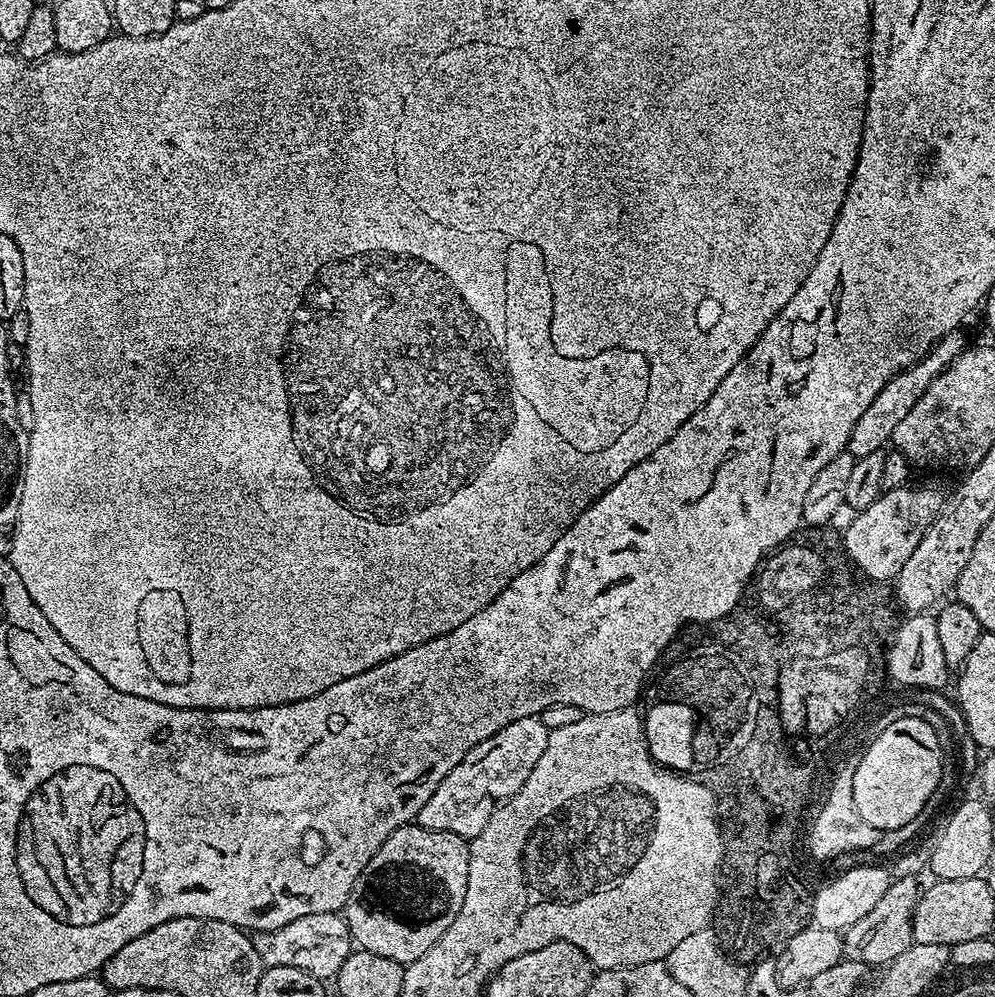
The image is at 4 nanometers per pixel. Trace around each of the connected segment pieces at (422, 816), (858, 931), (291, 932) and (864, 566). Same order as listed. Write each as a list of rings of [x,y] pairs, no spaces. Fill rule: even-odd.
[[[527,716],[518,718],[518,722],[510,722],[510,726],[498,730],[498,734],[486,738],[486,742],[478,742],[478,746],[474,746],[474,750],[470,750],[470,754],[438,782],[438,790],[434,790],[426,806],[418,810],[415,823],[426,830],[442,830],[465,838],[482,834],[494,810],[518,794],[522,782],[530,778],[530,770],[538,766],[538,758],[542,758],[542,750],[548,745],[549,731],[542,726],[539,716]]]
[[[915,876],[893,879],[886,894],[882,894],[882,899],[864,917],[858,918],[858,922],[854,922],[854,926],[844,929],[842,939],[847,959],[862,962],[866,966],[872,966],[872,964],[886,966],[891,960],[898,958],[898,954],[902,954],[902,950],[906,950],[912,945],[914,942],[912,915],[916,909],[916,903],[920,901],[922,891],[921,885],[918,886],[916,883],[918,880]]]
[[[340,912],[326,914],[306,914],[306,918],[294,918],[286,926],[278,926],[273,932],[257,932],[252,936],[254,950],[265,968],[274,966],[294,966],[294,970],[306,970],[314,978],[331,981],[354,950],[354,941],[348,922]]]
[[[909,482],[889,492],[881,491],[879,498],[866,510],[858,512],[850,528],[842,533],[848,556],[861,568],[867,579],[888,582],[900,573],[906,558],[918,550],[918,542],[934,522],[944,505],[945,493],[928,484]]]

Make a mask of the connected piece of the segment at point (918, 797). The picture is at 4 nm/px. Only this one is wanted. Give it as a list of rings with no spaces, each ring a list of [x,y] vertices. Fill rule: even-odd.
[[[898,715],[896,722],[882,730],[871,744],[864,750],[854,774],[854,806],[858,814],[870,826],[881,830],[887,828],[904,828],[924,808],[924,803],[940,788],[939,779],[942,778],[943,762],[946,759],[938,734],[923,720],[914,717]]]

